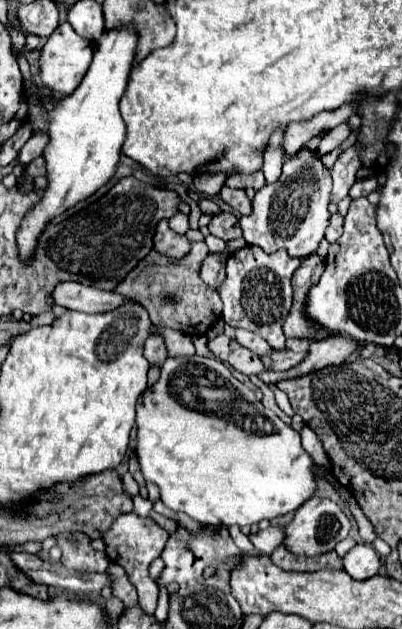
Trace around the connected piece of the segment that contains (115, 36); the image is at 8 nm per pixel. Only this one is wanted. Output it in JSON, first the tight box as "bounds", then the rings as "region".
{"bounds":[16,29,138,263],"region":[[[132,29],[106,31],[94,45],[94,61],[76,87],[76,91],[60,99],[44,117],[30,117],[28,123],[34,131],[48,133],[50,141],[42,151],[48,185],[40,201],[24,215],[20,231],[16,235],[18,257],[28,263],[34,257],[34,247],[38,245],[38,235],[46,229],[54,217],[72,209],[80,201],[92,197],[102,189],[116,173],[122,143],[126,139],[126,125],[118,111],[118,101],[128,85],[128,75],[134,61],[138,37]]]}

